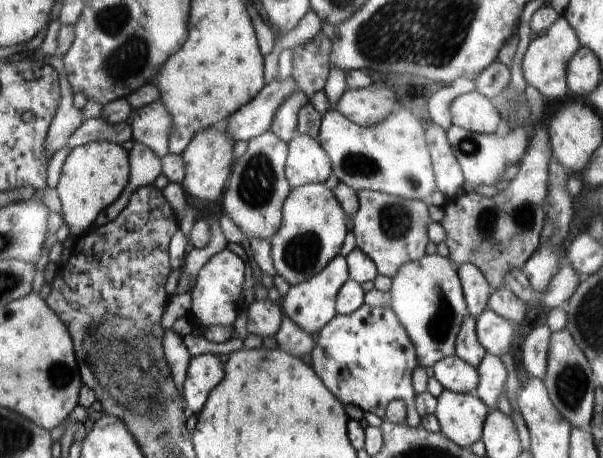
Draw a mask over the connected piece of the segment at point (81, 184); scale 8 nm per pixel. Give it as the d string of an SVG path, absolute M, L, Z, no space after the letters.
M108 141L90 142L74 148L68 154L55 190L61 202L63 222L70 227L72 234L86 233L96 216L122 194L129 176L128 151L118 144Z

